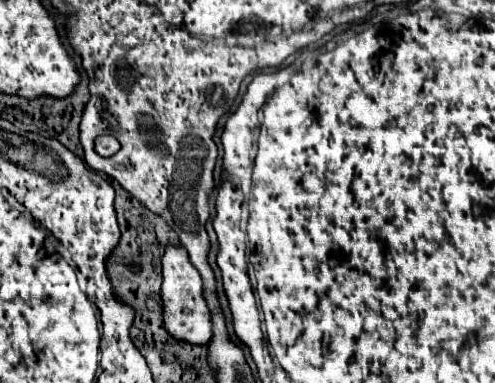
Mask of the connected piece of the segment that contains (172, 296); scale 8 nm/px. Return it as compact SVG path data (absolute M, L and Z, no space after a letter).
M166 245L164 257L162 257L162 287L160 287L160 299L162 299L162 319L164 327L170 337L176 341L184 341L190 345L202 345L208 343L212 337L212 313L206 307L204 299L204 285L198 269L190 263L188 251L182 245Z

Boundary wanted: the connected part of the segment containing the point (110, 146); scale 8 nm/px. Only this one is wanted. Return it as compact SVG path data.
M102 135L94 141L94 151L100 155L100 157L112 157L114 153L118 153L120 149L120 143L116 137L110 137L110 135Z

